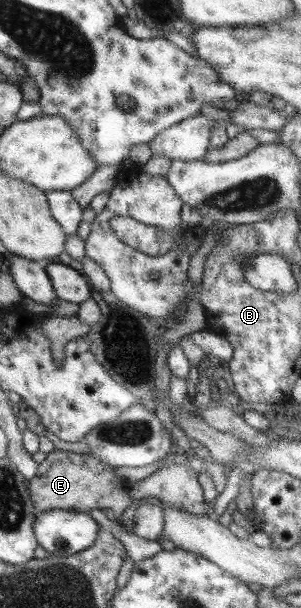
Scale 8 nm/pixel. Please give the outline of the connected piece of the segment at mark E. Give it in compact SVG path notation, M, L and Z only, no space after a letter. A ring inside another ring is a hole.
M53 448L37 464L35 475L27 481L30 500L35 512L54 509L87 513L94 508L110 508L119 520L122 511L129 505L137 506L136 500L127 496L124 482L114 475L113 468L89 454L61 451Z

